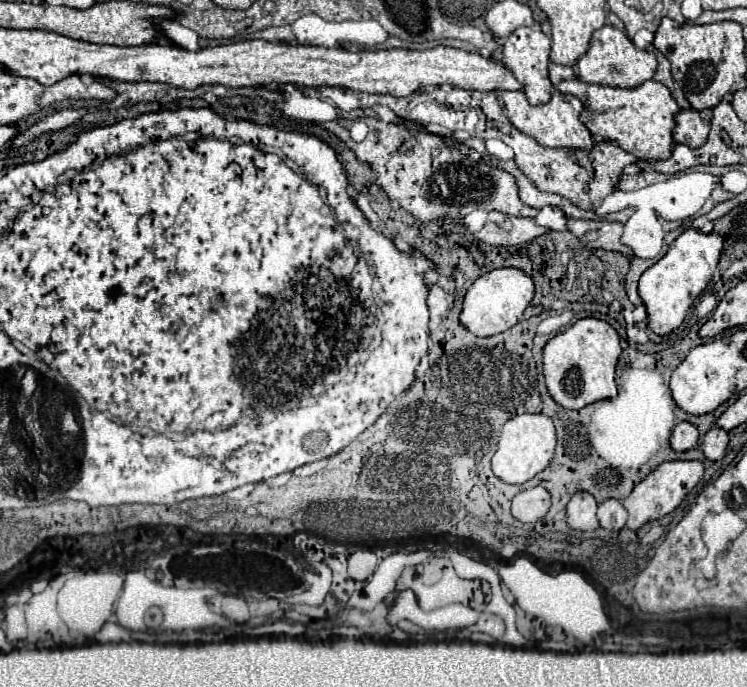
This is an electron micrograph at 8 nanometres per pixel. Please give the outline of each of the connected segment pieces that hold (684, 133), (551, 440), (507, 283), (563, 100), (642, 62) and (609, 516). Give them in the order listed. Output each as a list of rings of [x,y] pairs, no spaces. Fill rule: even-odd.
[[[680,109],[674,117],[674,141],[688,145],[688,147],[700,147],[706,143],[710,123],[696,111],[696,109]]]
[[[544,413],[516,415],[502,427],[498,449],[492,457],[492,469],[502,481],[520,485],[548,467],[548,463],[554,457],[554,447],[556,447],[556,429],[554,421],[548,415]]]
[[[514,267],[494,269],[478,277],[466,291],[460,321],[470,333],[478,337],[492,337],[516,325],[522,319],[522,313],[530,305],[532,297],[534,297],[534,279],[530,275]]]
[[[504,91],[500,93],[500,101],[504,105],[504,113],[510,119],[510,123],[530,135],[532,139],[536,139],[540,145],[544,147],[570,147],[570,149],[590,149],[592,143],[592,135],[590,131],[584,127],[584,123],[580,123],[578,115],[582,111],[582,103],[578,97],[574,95],[564,95],[564,93],[554,93],[552,99],[544,105],[530,105],[526,95],[522,91]]]
[[[604,25],[602,29],[592,33],[590,39],[590,47],[588,51],[578,59],[578,63],[574,65],[578,79],[586,81],[586,83],[600,83],[600,85],[610,85],[610,87],[638,87],[644,81],[652,79],[654,71],[656,71],[656,57],[650,51],[642,51],[636,49],[634,43],[616,27],[612,25]]]
[[[606,499],[598,505],[598,521],[604,529],[620,531],[626,525],[626,509],[618,499]]]

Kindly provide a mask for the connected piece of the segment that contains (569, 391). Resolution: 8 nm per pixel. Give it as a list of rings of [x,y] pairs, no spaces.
[[[594,317],[578,319],[570,329],[558,333],[544,345],[544,379],[546,379],[548,393],[564,409],[582,409],[590,403],[616,397],[614,375],[616,375],[616,363],[618,363],[620,353],[622,353],[620,335],[606,321],[600,321]]]

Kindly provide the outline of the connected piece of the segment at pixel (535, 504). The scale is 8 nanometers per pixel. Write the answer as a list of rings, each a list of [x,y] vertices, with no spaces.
[[[538,485],[518,493],[512,499],[512,515],[522,523],[532,523],[542,519],[548,513],[550,505],[552,505],[552,499],[548,489]]]

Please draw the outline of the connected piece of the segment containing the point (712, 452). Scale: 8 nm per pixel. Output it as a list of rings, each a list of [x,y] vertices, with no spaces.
[[[712,427],[702,439],[702,451],[710,461],[722,459],[726,447],[728,447],[728,433],[720,427]]]

